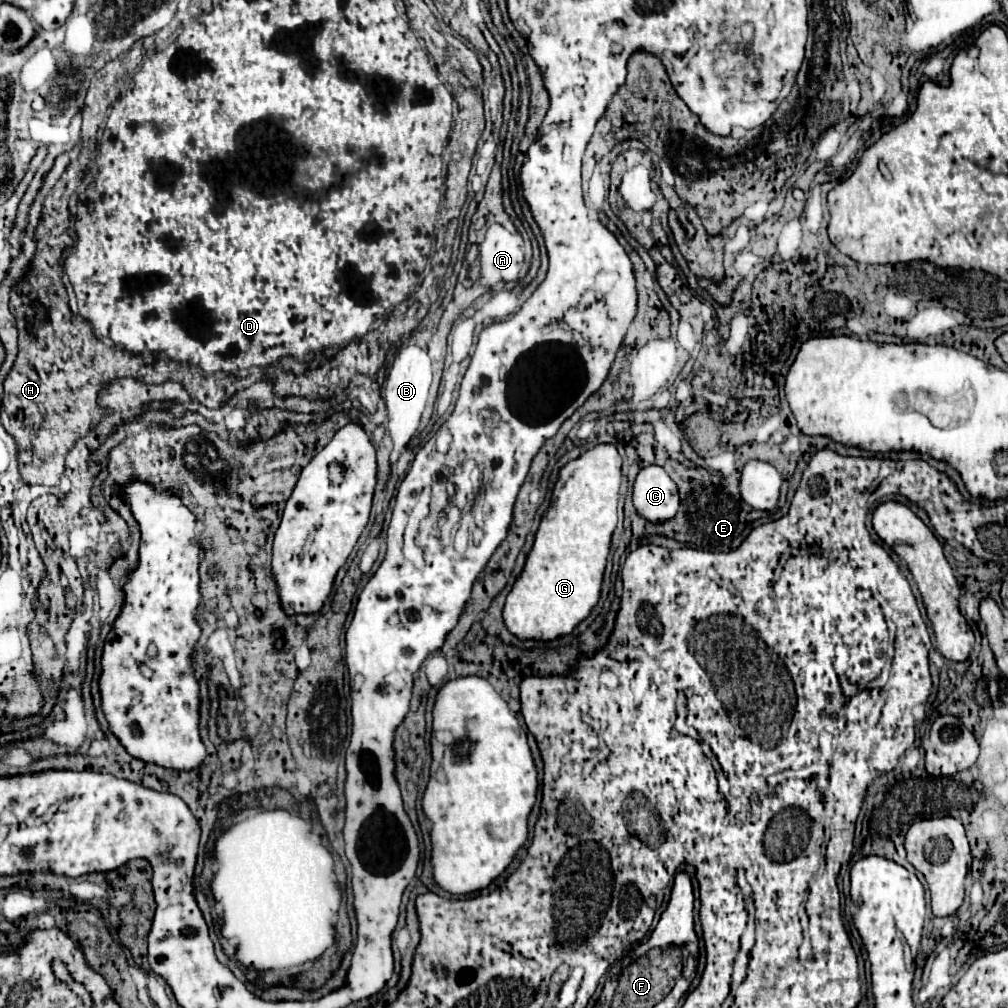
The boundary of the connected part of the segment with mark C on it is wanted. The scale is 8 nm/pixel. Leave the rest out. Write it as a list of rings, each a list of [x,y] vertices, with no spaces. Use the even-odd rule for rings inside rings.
[[[651,465],[639,471],[633,485],[633,505],[651,523],[663,523],[675,517],[679,509],[677,485],[663,467]]]

